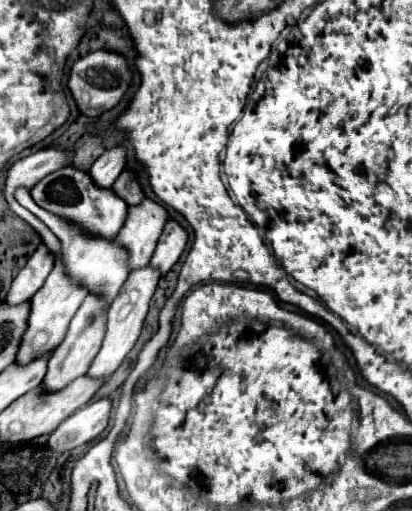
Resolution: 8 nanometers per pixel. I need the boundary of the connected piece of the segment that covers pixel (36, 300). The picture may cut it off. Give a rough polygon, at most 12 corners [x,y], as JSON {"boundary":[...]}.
{"boundary":[[52,268],[32,296],[16,362],[64,340],[88,292]]}

